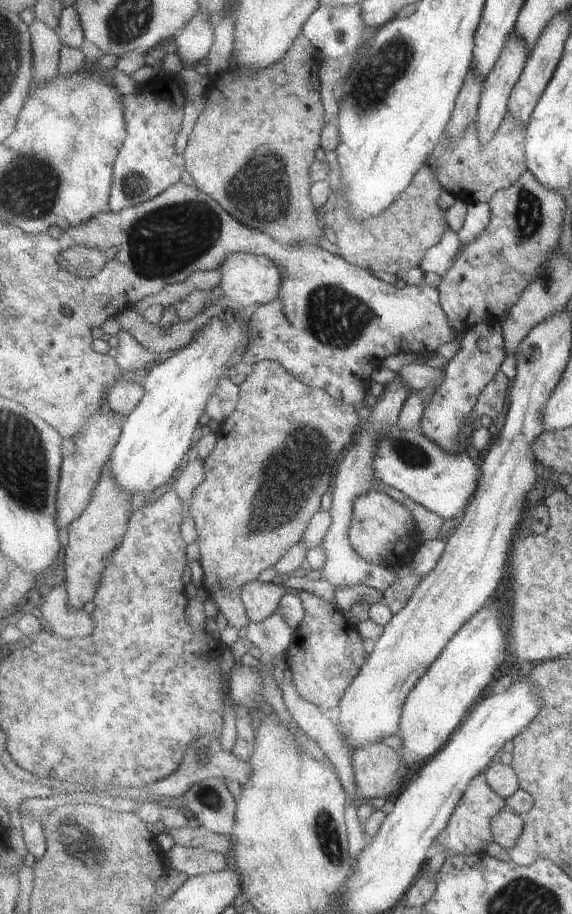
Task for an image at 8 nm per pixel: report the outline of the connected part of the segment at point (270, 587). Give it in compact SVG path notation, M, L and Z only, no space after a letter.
M250 582L242 590L244 605L248 609L248 617L252 622L261 622L273 616L285 596L286 588L282 585Z

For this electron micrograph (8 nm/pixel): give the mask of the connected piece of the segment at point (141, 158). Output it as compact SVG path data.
M171 73L163 74L158 80L149 84L144 84L130 95L123 96L124 117L128 127L128 137L125 139L120 156L117 157L114 166L114 177L112 180L112 194L110 196L110 210L121 212L122 210L134 207L144 202L157 198L163 194L170 186L181 182L181 176L186 170L186 158L184 153L177 152L175 142L181 132L181 124L185 118L185 91L180 87L180 82L176 75Z

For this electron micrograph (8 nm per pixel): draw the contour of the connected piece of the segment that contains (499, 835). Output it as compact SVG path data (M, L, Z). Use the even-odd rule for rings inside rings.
M505 808L493 822L494 842L508 852L512 851L523 836L524 826L522 815L511 808Z

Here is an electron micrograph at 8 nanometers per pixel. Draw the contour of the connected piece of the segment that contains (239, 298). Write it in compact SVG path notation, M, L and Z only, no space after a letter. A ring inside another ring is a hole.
M235 253L222 262L222 281L220 288L223 296L234 300L236 306L266 305L280 297L282 271L270 258L253 253Z

